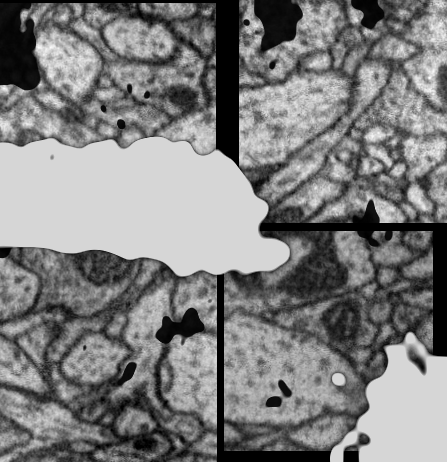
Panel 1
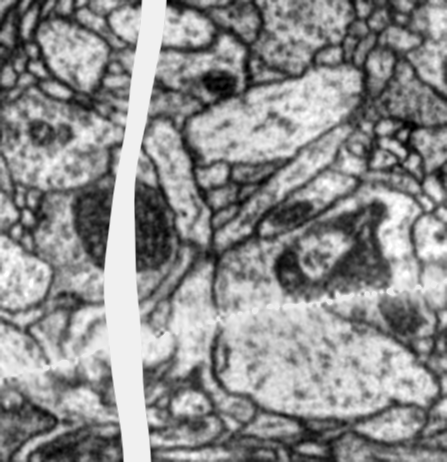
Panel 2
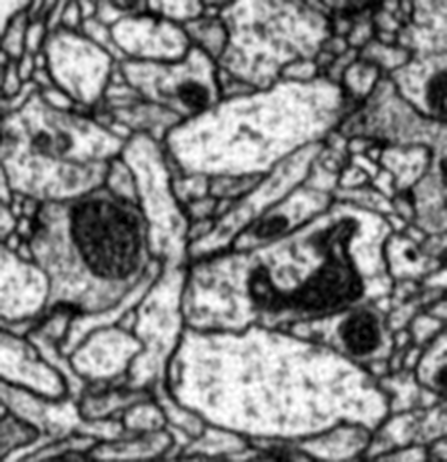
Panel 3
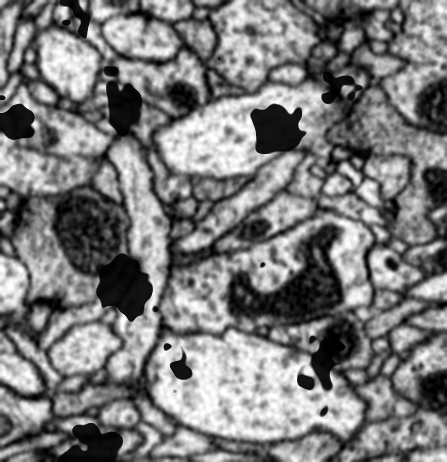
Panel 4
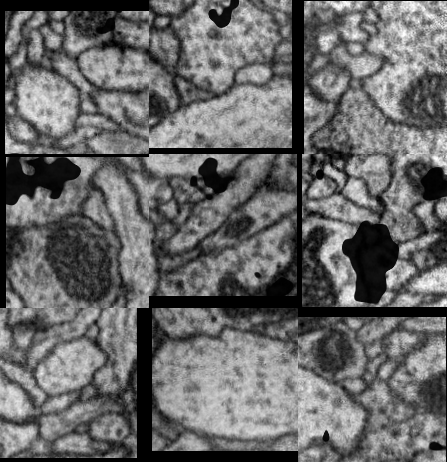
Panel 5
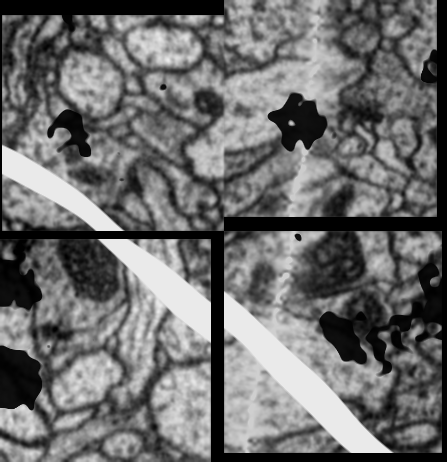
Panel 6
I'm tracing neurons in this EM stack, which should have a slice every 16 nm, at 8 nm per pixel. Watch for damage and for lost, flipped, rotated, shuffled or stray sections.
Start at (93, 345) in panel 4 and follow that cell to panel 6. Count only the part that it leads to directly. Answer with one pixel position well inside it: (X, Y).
(88, 380)

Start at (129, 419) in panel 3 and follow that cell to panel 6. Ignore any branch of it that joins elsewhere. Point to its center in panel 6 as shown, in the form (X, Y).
(125, 446)

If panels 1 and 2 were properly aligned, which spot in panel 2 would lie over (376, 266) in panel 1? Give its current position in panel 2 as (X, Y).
(418, 261)

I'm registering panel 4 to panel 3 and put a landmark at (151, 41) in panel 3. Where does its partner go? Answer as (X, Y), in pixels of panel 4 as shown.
(141, 39)

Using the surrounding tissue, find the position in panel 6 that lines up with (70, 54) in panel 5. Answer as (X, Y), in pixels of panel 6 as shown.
(115, 32)

